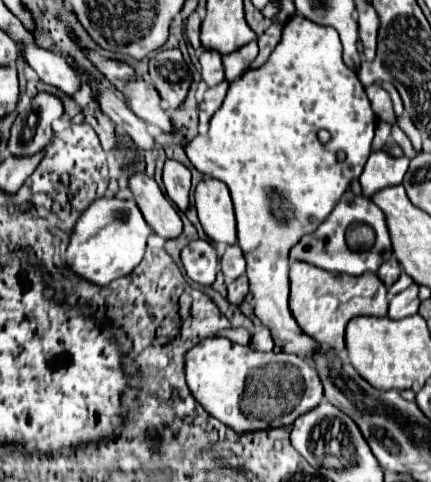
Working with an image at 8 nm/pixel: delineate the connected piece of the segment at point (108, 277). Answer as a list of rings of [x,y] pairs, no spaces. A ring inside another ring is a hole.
[[[107,196],[97,198],[91,206],[83,210],[73,228],[65,252],[65,264],[79,278],[97,286],[107,286],[109,282],[127,276],[143,260],[149,234],[151,228],[143,220],[135,200],[119,200]]]

